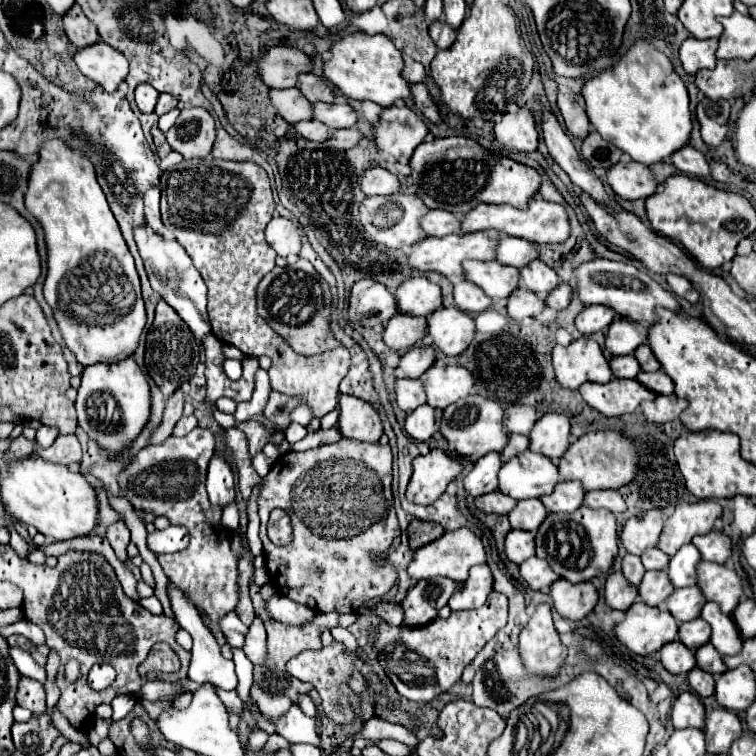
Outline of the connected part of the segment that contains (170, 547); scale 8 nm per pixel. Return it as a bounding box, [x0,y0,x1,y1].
[148,527,188,555]

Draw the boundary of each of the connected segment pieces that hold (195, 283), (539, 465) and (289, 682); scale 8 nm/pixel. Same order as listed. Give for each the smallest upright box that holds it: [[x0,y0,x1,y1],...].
[[134,227,212,341],[498,451,560,501],[262,619,322,703]]

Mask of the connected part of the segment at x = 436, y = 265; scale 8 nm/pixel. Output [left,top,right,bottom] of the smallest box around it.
[408,231,500,277]

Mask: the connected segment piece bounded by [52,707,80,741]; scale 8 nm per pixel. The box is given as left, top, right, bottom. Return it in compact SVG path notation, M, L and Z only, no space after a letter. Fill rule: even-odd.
M56 707L52 709L52 723L54 723L54 725L56 725L56 729L60 729L60 733L62 733L64 737L68 737L70 741L74 739L74 735L72 735L72 733L76 733L76 735L80 733L80 731L68 731L68 729L72 729L72 725L68 723L68 719L66 719L64 715L60 715L60 711L58 711Z

